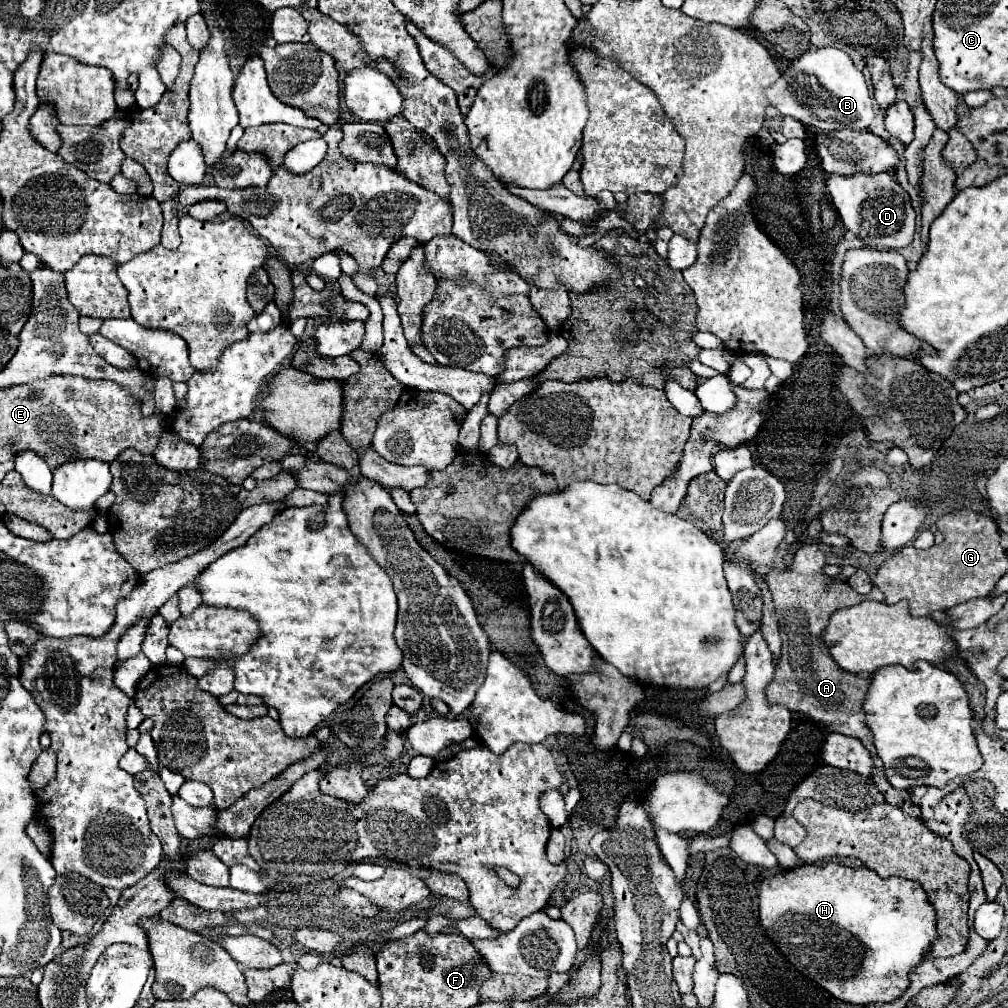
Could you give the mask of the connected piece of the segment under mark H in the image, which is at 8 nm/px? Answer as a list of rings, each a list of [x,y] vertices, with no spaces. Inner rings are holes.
[[[810,863],[810,865],[800,865],[796,869],[786,869],[786,871],[778,871],[772,877],[766,877],[760,881],[758,887],[758,917],[760,917],[760,925],[762,929],[768,933],[768,937],[780,947],[780,951],[784,953],[784,957],[808,979],[816,981],[822,989],[826,989],[830,995],[834,995],[840,1001],[846,1003],[854,1003],[854,1005],[866,1005],[866,1003],[890,1003],[896,997],[900,997],[904,993],[904,989],[908,987],[908,971],[912,967],[916,967],[924,955],[928,955],[930,943],[936,939],[936,913],[934,907],[928,903],[924,889],[920,887],[920,883],[916,881],[908,881],[904,877],[886,877],[882,879],[876,871],[868,869],[868,867],[846,867],[846,865],[838,865],[838,863]]]

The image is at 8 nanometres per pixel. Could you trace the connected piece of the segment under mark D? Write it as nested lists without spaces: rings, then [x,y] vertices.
[[[882,171],[876,175],[856,173],[856,175],[828,175],[826,189],[832,203],[848,231],[864,241],[864,245],[874,249],[900,249],[908,247],[914,237],[914,209],[910,205],[908,193],[896,181],[894,171]]]

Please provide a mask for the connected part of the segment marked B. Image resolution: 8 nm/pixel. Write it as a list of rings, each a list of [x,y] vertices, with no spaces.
[[[812,47],[790,63],[780,79],[766,91],[766,99],[782,115],[790,115],[822,131],[854,129],[866,131],[874,119],[872,99],[862,71],[858,71],[848,53],[832,47]]]

